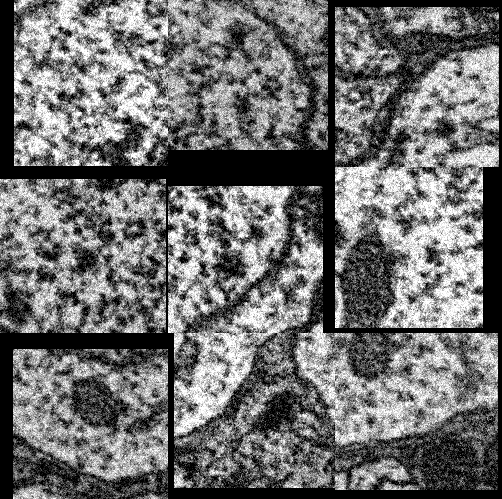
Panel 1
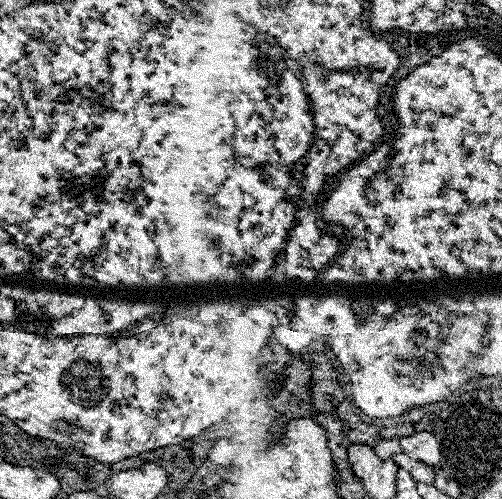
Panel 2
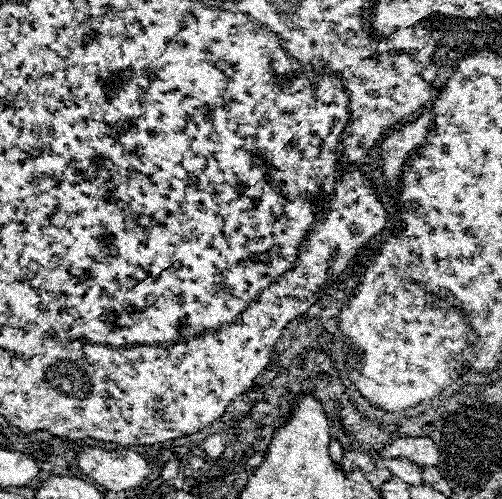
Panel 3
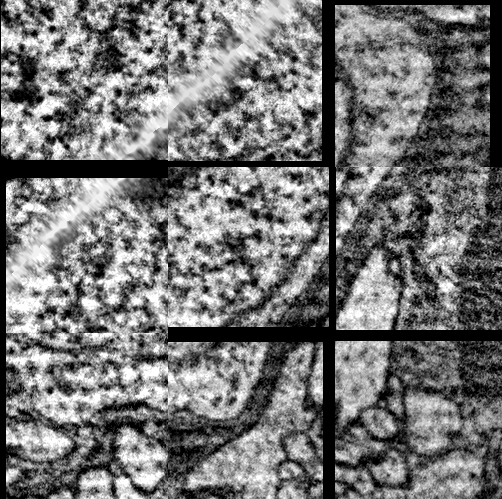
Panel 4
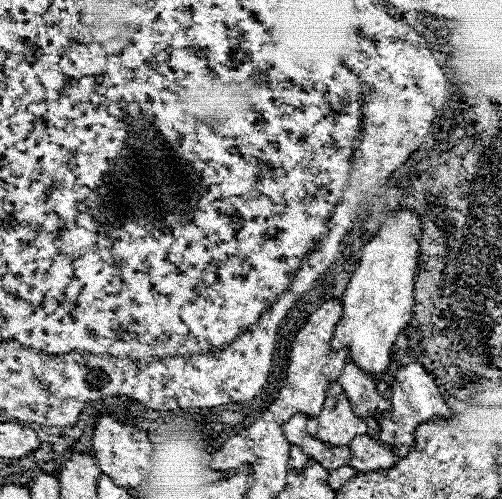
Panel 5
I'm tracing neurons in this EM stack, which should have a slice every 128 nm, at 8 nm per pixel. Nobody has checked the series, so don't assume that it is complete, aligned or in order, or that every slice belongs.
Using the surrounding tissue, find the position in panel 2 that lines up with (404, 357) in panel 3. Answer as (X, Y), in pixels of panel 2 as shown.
(410, 328)

